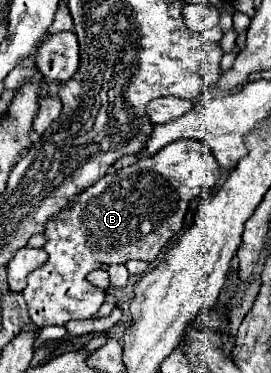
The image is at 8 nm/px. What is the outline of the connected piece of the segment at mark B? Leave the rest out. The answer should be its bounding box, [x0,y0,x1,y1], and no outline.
[22,140,220,328]

